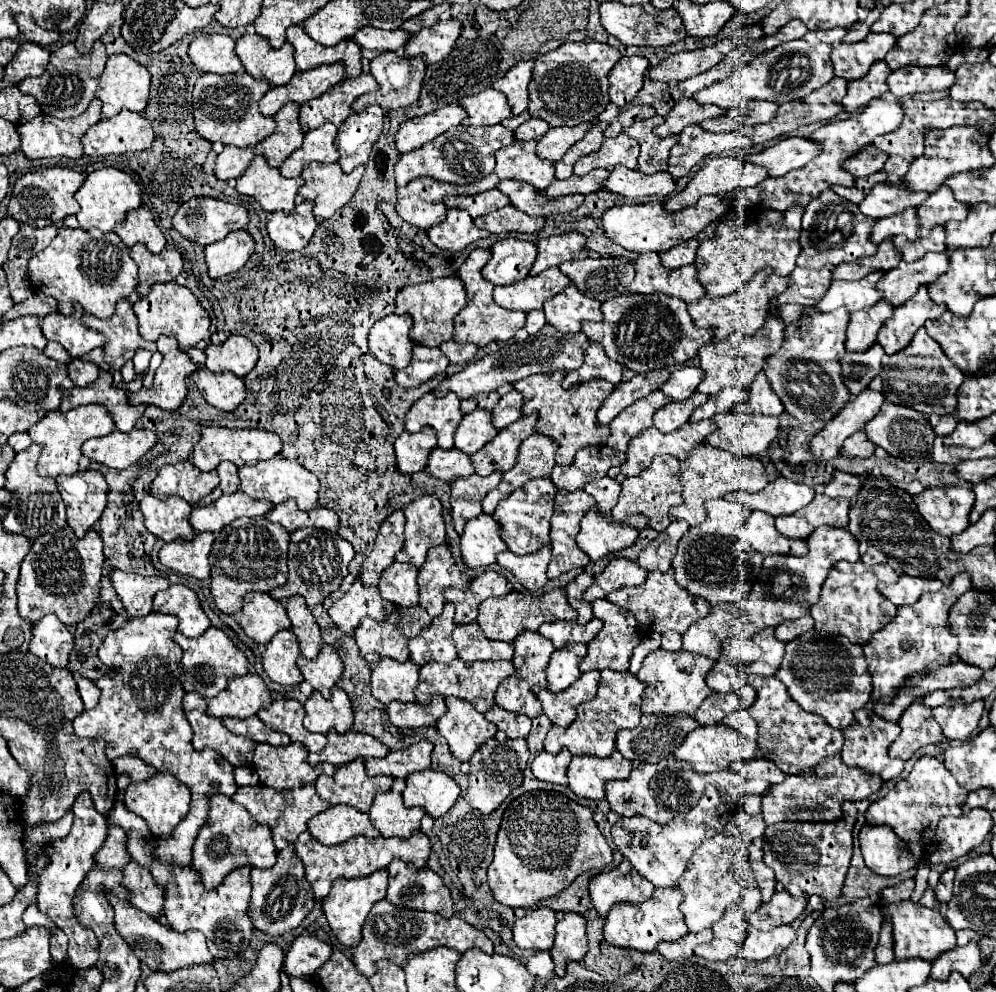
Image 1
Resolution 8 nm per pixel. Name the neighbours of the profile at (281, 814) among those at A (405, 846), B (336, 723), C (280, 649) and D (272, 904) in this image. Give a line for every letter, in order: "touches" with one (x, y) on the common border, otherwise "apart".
A: touches (298, 835)
B: apart
C: apart
D: touches (285, 848)

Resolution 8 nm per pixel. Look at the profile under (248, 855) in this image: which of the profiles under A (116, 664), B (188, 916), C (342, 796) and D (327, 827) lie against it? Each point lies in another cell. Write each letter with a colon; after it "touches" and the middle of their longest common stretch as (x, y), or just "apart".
A: touches (206, 821)
B: touches (221, 882)
C: apart
D: apart

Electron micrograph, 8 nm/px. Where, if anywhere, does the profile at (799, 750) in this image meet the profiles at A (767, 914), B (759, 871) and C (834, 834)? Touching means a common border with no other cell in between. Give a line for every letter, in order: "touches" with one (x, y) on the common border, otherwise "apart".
A: apart
B: apart
C: apart

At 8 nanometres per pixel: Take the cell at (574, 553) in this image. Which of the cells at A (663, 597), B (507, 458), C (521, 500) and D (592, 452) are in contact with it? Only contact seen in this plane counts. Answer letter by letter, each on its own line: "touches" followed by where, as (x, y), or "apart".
A: apart
B: apart
C: touches (551, 518)
D: touches (570, 490)

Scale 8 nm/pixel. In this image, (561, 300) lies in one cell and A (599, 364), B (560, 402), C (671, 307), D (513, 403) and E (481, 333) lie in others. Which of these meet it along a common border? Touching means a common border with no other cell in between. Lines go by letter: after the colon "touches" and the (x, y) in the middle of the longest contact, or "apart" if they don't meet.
A: apart
B: apart
C: touches (593, 320)
D: apart
E: apart

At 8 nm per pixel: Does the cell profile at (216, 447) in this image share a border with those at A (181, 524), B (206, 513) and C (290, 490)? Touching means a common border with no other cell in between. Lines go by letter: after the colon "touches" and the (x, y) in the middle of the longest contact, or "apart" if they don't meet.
A: apart
B: apart
C: touches (258, 462)

